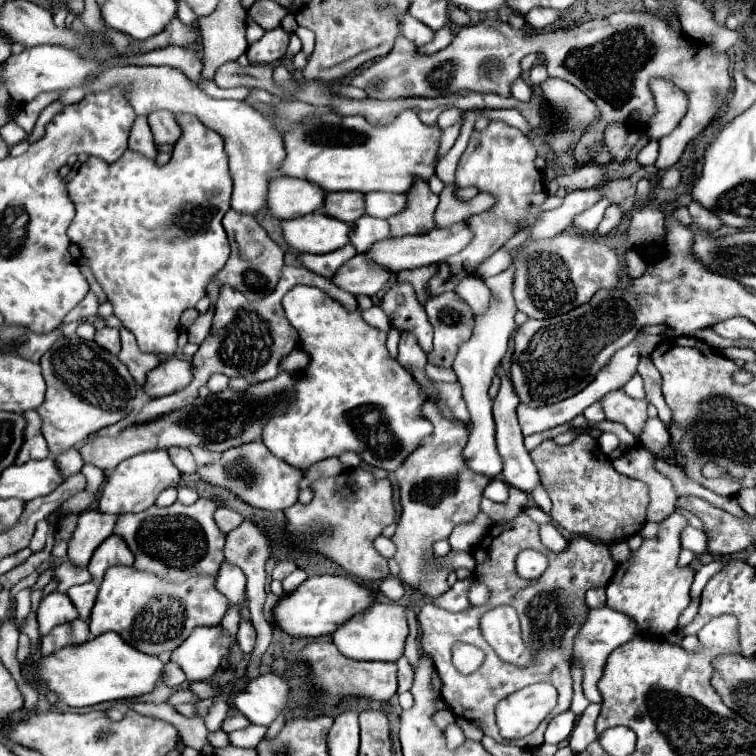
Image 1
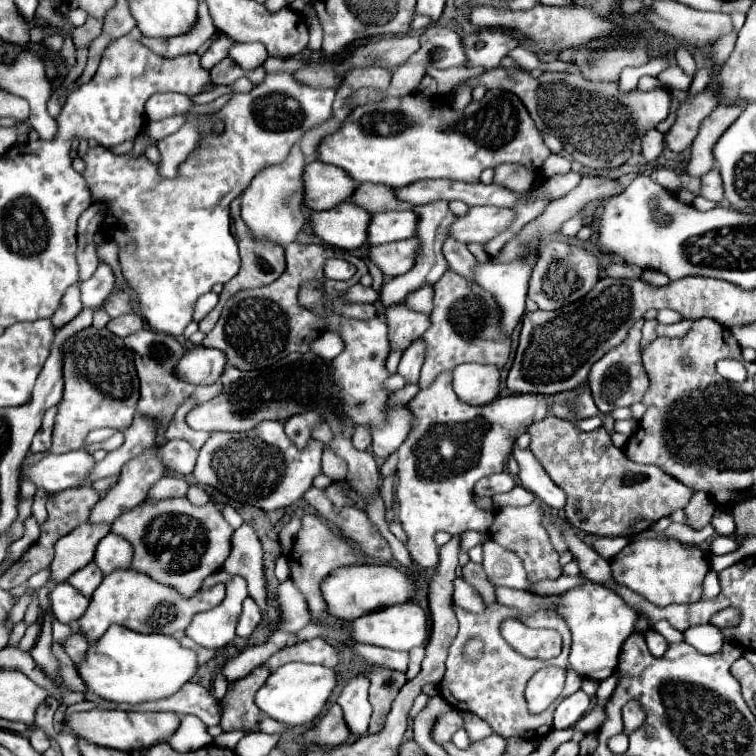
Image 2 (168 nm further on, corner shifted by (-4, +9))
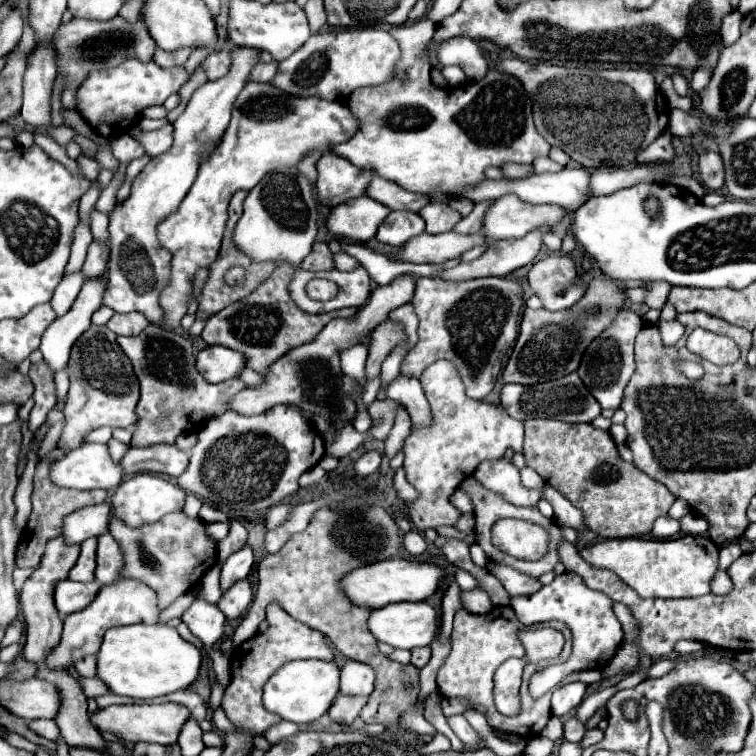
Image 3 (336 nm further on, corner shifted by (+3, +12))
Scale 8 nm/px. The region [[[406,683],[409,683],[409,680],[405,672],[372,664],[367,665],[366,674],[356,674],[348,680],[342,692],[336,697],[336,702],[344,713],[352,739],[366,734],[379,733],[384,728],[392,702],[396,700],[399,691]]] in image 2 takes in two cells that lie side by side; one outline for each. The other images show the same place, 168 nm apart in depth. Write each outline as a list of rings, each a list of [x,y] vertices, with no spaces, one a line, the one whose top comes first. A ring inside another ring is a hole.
[[[372,664],[367,665],[365,676],[371,682],[369,701],[373,709],[367,734],[379,733],[385,726],[392,702],[409,680],[403,671]]]
[[[365,674],[351,677],[336,697],[336,702],[344,713],[344,719],[350,729],[351,738],[363,737],[369,729],[372,707],[369,701],[371,682]]]

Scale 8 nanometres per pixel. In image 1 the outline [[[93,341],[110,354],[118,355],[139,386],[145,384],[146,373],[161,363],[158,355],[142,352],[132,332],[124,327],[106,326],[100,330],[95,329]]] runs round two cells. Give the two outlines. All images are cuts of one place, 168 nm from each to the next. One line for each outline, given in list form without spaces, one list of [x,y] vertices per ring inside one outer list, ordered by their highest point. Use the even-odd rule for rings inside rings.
[[[106,326],[100,330],[95,329],[93,341],[104,350],[107,350],[107,352],[110,352],[110,354],[114,354],[114,356],[120,353],[121,338],[119,328]]]
[[[119,328],[119,335],[121,350],[117,354],[118,358],[128,368],[137,385],[144,385],[146,373],[159,366],[161,360],[158,355],[142,352],[137,346],[137,340],[127,328]]]

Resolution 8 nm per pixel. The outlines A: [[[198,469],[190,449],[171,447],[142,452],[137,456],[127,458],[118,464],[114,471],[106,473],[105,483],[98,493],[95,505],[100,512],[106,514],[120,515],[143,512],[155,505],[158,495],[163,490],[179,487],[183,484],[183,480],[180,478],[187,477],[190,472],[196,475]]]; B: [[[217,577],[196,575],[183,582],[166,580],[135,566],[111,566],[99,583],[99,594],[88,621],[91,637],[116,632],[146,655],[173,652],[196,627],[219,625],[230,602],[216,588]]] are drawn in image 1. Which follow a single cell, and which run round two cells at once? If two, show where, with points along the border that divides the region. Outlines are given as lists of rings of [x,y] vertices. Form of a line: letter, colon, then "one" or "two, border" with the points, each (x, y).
A: two, border (168, 449), (167, 452), (171, 461), (184, 476)
B: one

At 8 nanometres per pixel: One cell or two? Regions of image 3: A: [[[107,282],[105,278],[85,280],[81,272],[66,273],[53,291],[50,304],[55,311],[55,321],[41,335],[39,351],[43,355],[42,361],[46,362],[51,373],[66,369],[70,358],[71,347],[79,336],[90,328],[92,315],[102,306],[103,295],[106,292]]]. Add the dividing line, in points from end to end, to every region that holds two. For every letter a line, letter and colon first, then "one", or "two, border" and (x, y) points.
A: two, border (86, 281), (80, 287), (70, 308), (58, 317)

